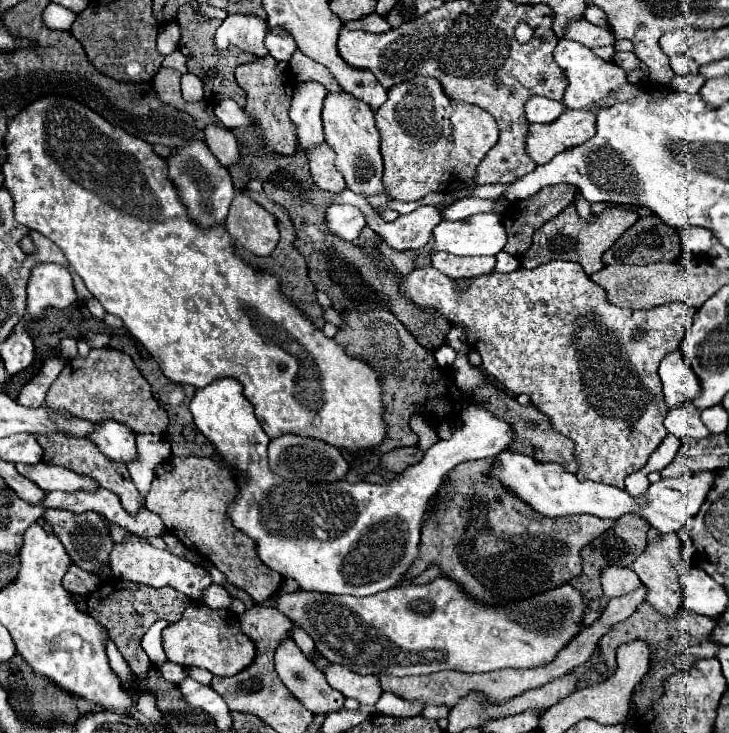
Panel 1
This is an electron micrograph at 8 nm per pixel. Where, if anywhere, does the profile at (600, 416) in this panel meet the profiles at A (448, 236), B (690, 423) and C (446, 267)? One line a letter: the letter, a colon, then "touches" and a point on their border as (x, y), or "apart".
A: touches (423, 267)
B: touches (664, 420)
C: touches (442, 272)

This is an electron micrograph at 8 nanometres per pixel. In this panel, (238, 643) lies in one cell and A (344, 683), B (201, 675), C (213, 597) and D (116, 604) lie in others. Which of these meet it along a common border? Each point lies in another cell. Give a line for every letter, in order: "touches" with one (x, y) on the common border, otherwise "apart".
A: apart
B: touches (201, 667)
C: touches (213, 607)
D: touches (182, 614)

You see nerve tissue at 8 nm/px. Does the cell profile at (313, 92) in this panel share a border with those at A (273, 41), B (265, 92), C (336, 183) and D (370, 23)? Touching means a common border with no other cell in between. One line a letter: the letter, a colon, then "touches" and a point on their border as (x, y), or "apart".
A: apart
B: touches (290, 118)
C: touches (313, 149)
D: apart

